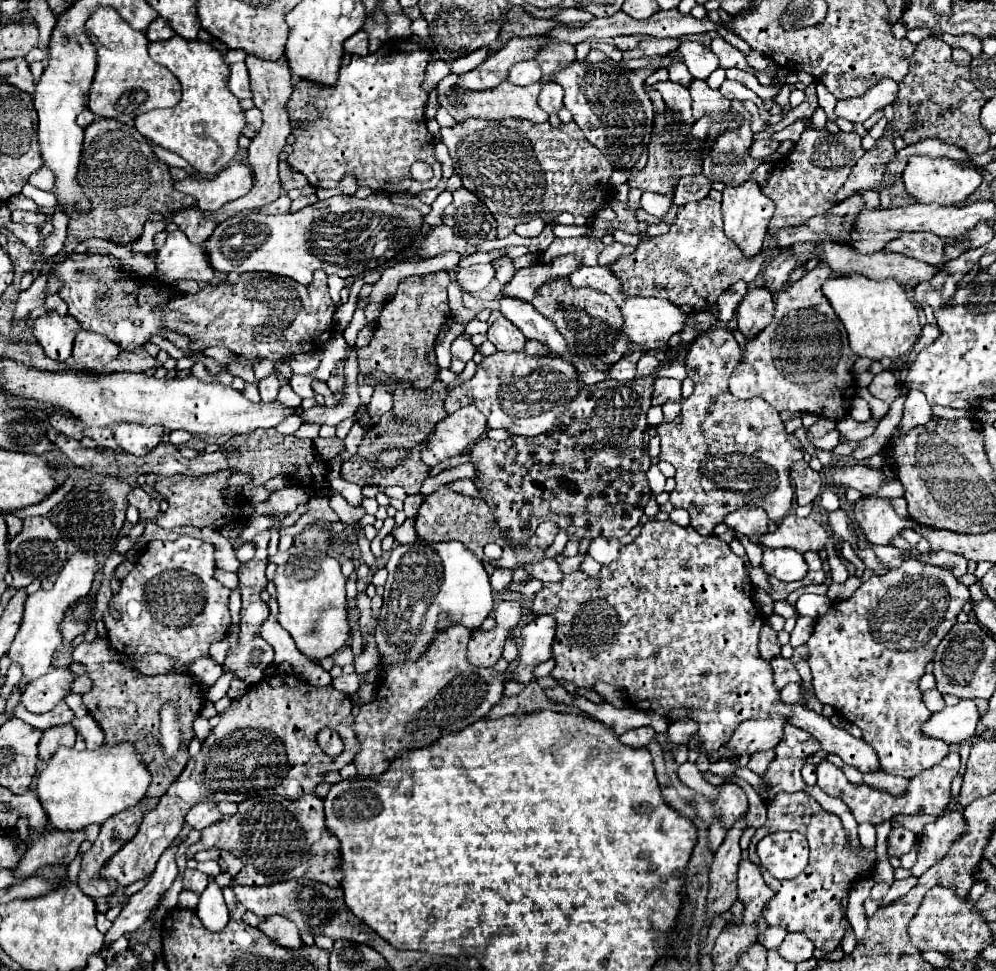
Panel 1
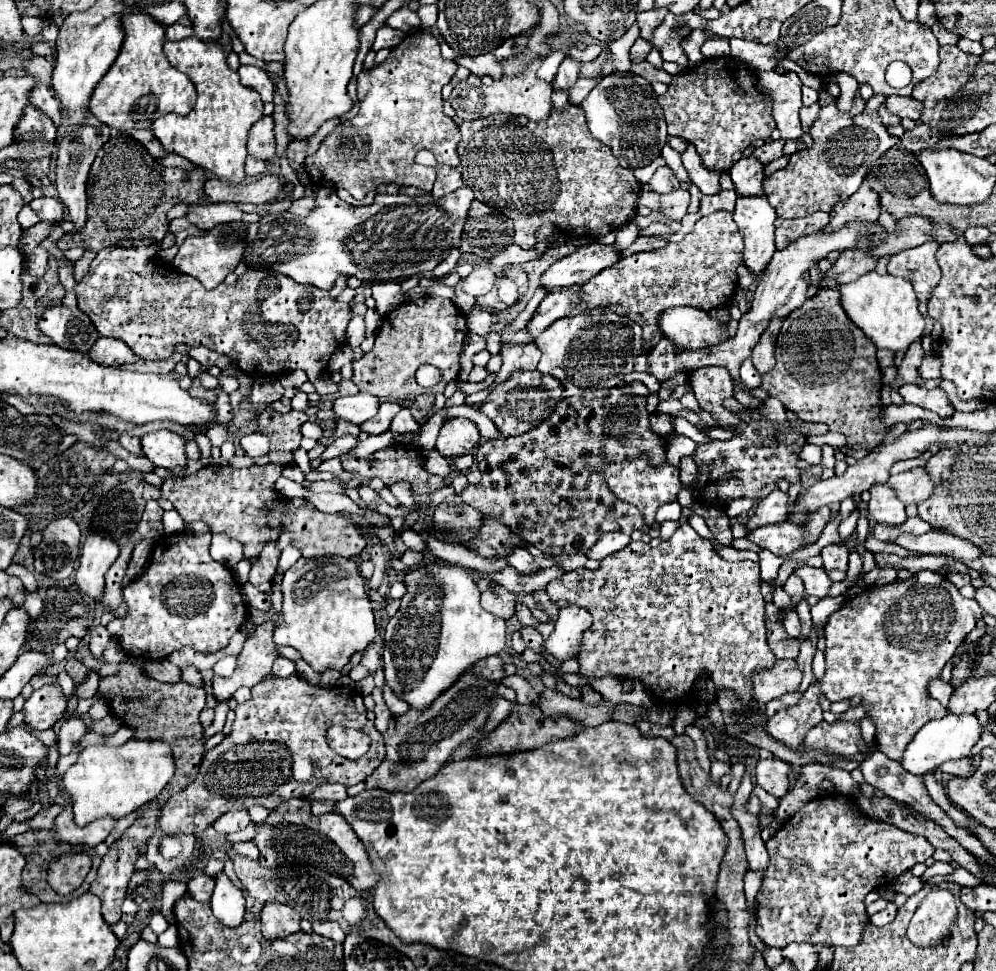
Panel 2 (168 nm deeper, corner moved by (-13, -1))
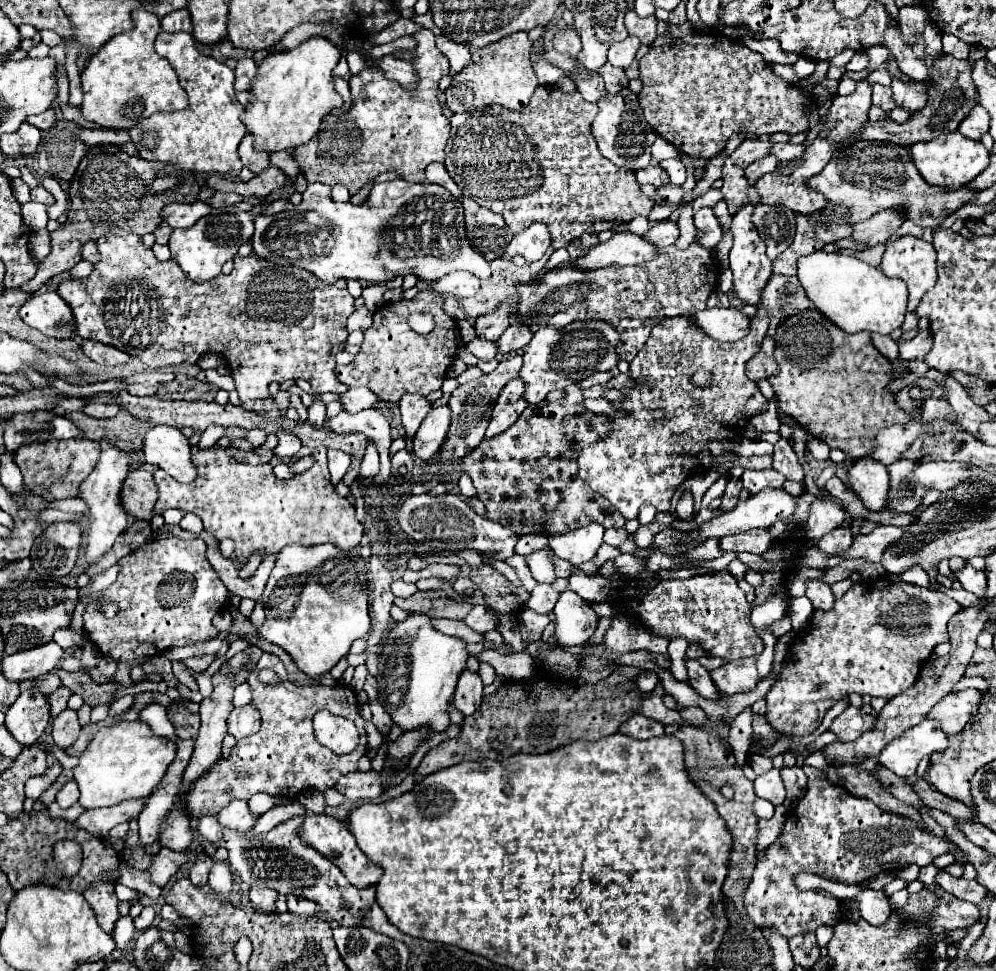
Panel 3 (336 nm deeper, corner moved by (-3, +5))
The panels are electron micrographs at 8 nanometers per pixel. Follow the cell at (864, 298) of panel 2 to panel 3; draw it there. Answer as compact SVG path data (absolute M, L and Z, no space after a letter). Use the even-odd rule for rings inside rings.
M814 252L798 260L798 280L806 290L812 306L830 320L846 330L846 332L878 332L878 334L892 334L904 324L906 314L906 300L908 288L900 278L888 278L866 262L856 256L846 254L828 254L828 252Z

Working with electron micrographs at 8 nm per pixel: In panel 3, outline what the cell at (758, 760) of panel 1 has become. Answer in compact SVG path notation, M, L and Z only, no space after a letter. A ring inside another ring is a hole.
M772 768L764 774L760 774L754 780L754 792L756 792L756 796L760 796L764 800L770 800L774 806L782 804L784 796L786 796L786 790L784 790L784 784L782 784L780 770Z

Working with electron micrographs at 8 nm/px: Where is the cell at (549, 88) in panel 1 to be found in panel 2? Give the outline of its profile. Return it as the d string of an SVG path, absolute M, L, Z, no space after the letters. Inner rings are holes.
M566 56L560 64L558 76L554 78L554 86L560 90L568 90L580 76L580 60L574 60L572 56Z

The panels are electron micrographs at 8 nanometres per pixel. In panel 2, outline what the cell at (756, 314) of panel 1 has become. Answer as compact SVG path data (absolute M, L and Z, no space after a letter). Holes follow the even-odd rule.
M774 318L770 322L770 326L766 328L766 332L760 336L756 348L752 350L752 364L754 364L754 368L760 374L770 372L774 368L774 364L776 364L776 360L774 360L774 348L776 348L776 338L780 334L780 326L782 326L782 320Z

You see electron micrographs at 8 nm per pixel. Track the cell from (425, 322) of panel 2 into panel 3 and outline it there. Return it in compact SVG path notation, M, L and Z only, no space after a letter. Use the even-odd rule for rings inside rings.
M422 290L412 300L384 304L374 312L374 322L364 332L364 342L354 362L336 366L336 378L346 386L366 386L384 402L400 402L408 392L428 396L430 392L440 390L458 348L456 322L442 310L442 304L444 298L434 290ZM422 310L434 316L436 326L430 334L418 334L408 324L408 316Z

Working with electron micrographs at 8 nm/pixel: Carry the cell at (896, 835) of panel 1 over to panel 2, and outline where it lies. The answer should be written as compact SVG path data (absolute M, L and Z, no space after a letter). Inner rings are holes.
M844 794L810 800L766 842L766 848L770 866L766 868L766 882L762 882L756 894L756 934L764 944L776 948L784 948L790 942L828 944L832 948L858 946L862 940L862 928L868 924L864 896L880 886L888 886L902 872L934 854L934 846L926 838L902 832L888 822L868 818Z

